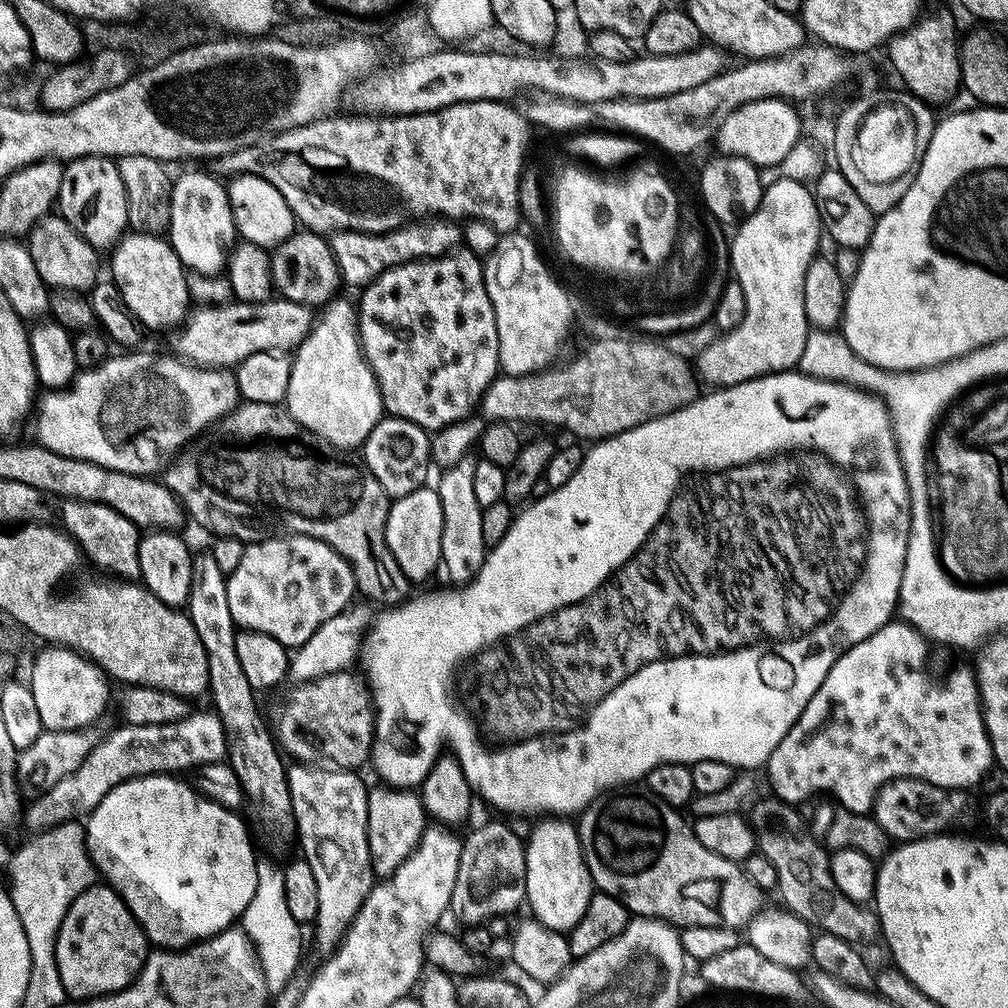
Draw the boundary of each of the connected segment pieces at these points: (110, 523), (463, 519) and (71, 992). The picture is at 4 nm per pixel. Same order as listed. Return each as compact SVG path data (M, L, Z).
M61 499L60 520L65 532L80 546L81 552L101 573L111 574L122 580L139 577L139 542L142 532L118 510L105 504L95 504L86 500Z
M462 459L452 466L447 466L441 471L441 478L436 482L436 489L442 502L442 554L440 563L443 571L448 571L448 576L453 585L468 584L478 574L486 555L486 545L482 538L482 514L483 508L478 506L478 498L474 493L474 466L475 461Z
M103 882L93 884L85 892L78 894L78 898L74 898L58 930L56 957L65 997L73 1001L93 1000L96 996L109 996L111 992L121 992L136 979L136 975L140 973L146 962L149 951L148 936L134 918L134 914L130 914L126 902L122 902L120 895L107 884Z

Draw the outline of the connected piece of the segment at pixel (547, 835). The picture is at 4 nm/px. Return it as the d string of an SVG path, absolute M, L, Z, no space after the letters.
M544 818L541 824L532 824L532 832L526 841L526 890L524 899L526 908L538 922L542 922L550 930L565 934L578 926L582 914L586 914L586 906L590 906L590 898L594 891L592 875L584 861L584 851L580 845L580 834L577 825L568 818Z

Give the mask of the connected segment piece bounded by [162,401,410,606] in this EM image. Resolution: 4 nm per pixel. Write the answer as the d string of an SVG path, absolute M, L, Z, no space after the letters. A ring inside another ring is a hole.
M256 401L237 403L231 412L226 413L211 428L201 432L187 448L177 455L176 459L164 469L162 482L180 501L180 506L184 509L187 519L189 521L193 520L196 524L201 524L204 528L209 528L212 532L216 532L212 534L217 537L233 536L245 542L272 540L276 536L318 538L322 542L326 542L326 546L330 546L338 554L342 554L342 558L346 558L346 562L352 568L352 573L356 579L356 591L365 601L373 602L372 600L377 600L380 606L391 606L401 604L410 595L410 589L408 589L410 588L410 581L406 578L406 574L402 574L402 566L398 566L398 562L394 562L394 554L390 554L390 546L386 546L386 518L388 517L390 497L382 490L378 478L374 478L374 474L370 474L370 470L364 464L363 455L346 448L339 448L322 438L318 438L318 434L303 428L288 413L287 407L281 406L279 403L267 404L266 402Z

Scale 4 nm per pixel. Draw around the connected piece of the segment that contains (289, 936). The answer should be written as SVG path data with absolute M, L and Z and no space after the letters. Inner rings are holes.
M257 859L258 886L254 886L254 898L246 906L242 917L242 927L250 942L256 947L256 957L260 960L262 974L266 978L269 993L281 992L289 980L297 975L296 967L300 964L300 951L304 940L300 937L302 925L290 915L286 906L286 882L284 869L272 860Z

